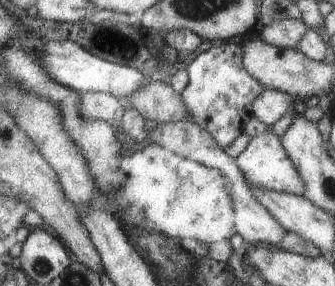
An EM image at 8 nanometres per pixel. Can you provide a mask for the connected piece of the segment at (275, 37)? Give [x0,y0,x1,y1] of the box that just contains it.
[260,17,309,50]

